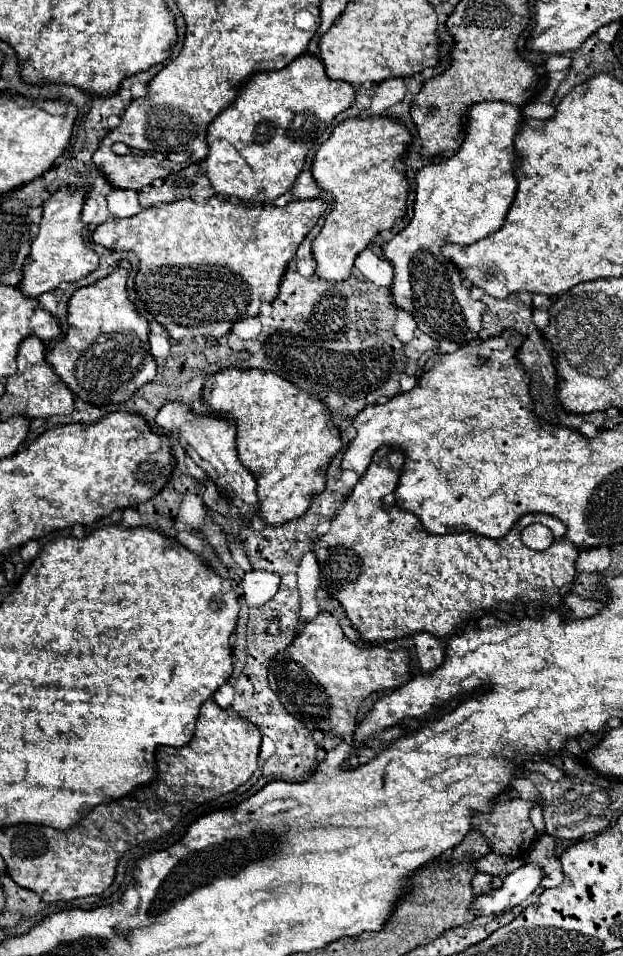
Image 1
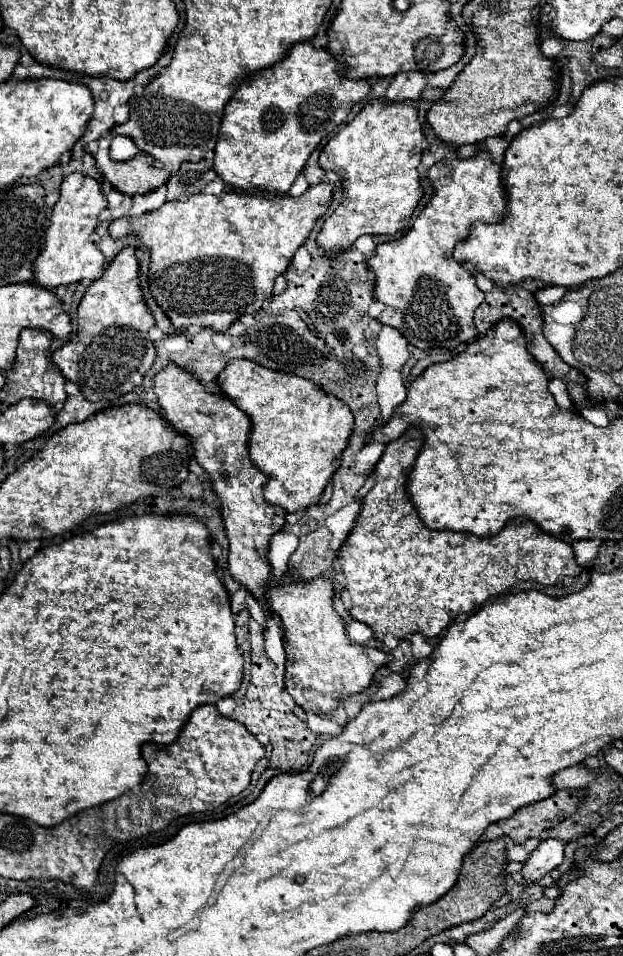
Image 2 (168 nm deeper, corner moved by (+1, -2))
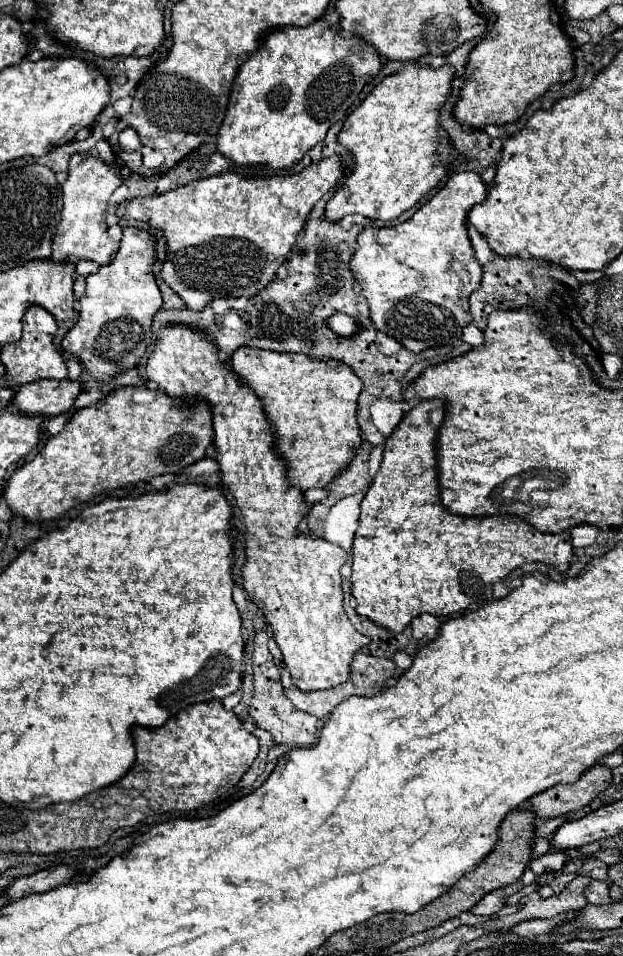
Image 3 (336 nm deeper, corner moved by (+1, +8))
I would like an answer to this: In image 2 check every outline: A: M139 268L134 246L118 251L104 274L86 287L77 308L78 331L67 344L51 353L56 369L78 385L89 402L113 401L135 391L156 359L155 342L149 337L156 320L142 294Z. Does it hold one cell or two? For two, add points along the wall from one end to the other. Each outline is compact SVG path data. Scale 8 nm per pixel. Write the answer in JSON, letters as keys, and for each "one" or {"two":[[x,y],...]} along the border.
{"A":"one"}

